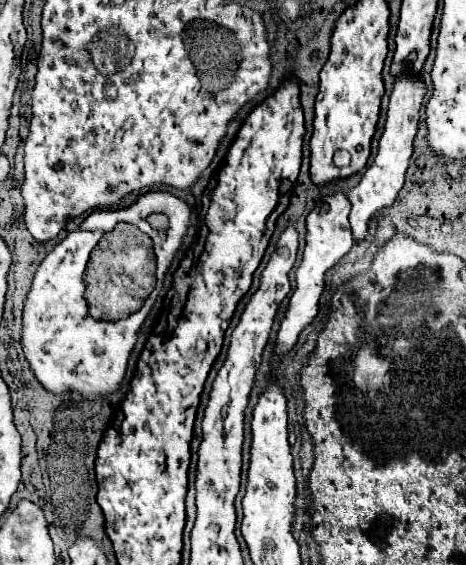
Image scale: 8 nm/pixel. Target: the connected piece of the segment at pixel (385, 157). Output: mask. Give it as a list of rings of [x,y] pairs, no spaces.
[[[397,78],[395,80],[395,88],[391,94],[391,102],[389,102],[389,112],[387,112],[387,124],[385,124],[385,132],[379,140],[379,152],[375,162],[371,164],[371,168],[367,168],[363,180],[357,184],[357,188],[353,188],[347,198],[351,202],[351,212],[349,212],[349,224],[351,224],[351,232],[353,232],[353,240],[355,242],[363,242],[367,238],[367,230],[369,230],[369,220],[383,208],[391,206],[399,194],[399,190],[403,188],[405,182],[405,172],[409,168],[409,158],[413,154],[413,140],[417,136],[417,126],[419,126],[419,108],[425,96],[425,82],[423,78],[417,78],[417,82],[413,82],[413,78]]]

